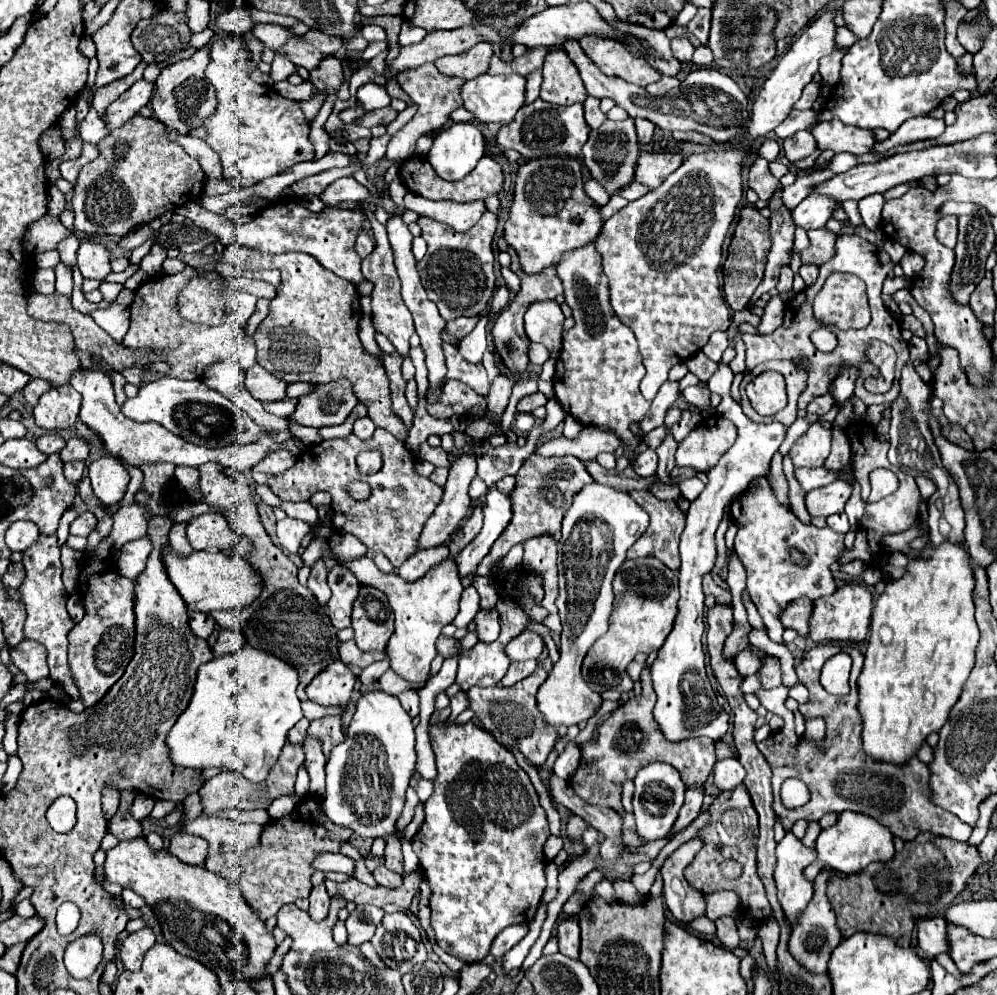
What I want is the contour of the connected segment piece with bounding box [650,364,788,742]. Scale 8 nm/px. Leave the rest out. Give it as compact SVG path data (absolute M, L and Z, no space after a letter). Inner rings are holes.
M720 364L718 372L708 380L710 392L718 394L722 400L718 404L718 414L732 420L738 428L738 438L734 446L720 458L720 462L708 472L708 484L704 492L690 502L686 512L686 528L680 538L680 556L682 566L678 570L680 578L680 602L678 602L678 616L674 622L672 632L668 634L664 646L658 650L658 658L654 660L652 668L652 682L658 696L654 706L654 718L660 724L664 736L672 742L684 738L706 736L712 740L720 740L728 730L728 714L716 702L716 692L706 676L706 656L702 648L702 634L704 634L704 592L702 592L702 576L708 574L716 560L716 544L714 532L722 520L726 504L742 494L750 480L768 474L770 458L784 442L788 428L778 422L758 424L748 420L742 412L740 404L730 396L734 374L730 366Z

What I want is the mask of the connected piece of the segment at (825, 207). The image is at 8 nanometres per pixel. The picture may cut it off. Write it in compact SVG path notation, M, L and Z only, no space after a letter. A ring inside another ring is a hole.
M808 196L792 210L792 222L794 226L800 226L804 230L822 228L828 218L832 216L832 210L838 206L838 202L826 198L826 196Z

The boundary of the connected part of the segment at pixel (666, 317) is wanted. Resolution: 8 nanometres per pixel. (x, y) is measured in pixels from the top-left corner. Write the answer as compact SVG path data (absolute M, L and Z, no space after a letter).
M706 150L702 154L692 154L668 180L664 180L662 186L628 202L628 206L608 218L600 236L594 240L608 278L612 308L636 334L646 366L640 392L648 402L654 400L658 388L668 380L668 372L674 364L682 364L688 356L694 356L708 342L712 332L728 330L730 326L730 310L720 292L716 274L720 268L724 236L744 192L742 166L744 150Z

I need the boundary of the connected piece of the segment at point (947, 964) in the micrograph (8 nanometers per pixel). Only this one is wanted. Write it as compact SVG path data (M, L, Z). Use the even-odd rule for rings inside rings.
M942 954L942 956L936 956L936 960L938 960L938 964L948 972L948 974L952 974L952 976L956 976L956 978L962 978L962 976L966 976L964 972L960 972L958 968L956 968L956 964L954 964L954 960L948 956L948 954Z

